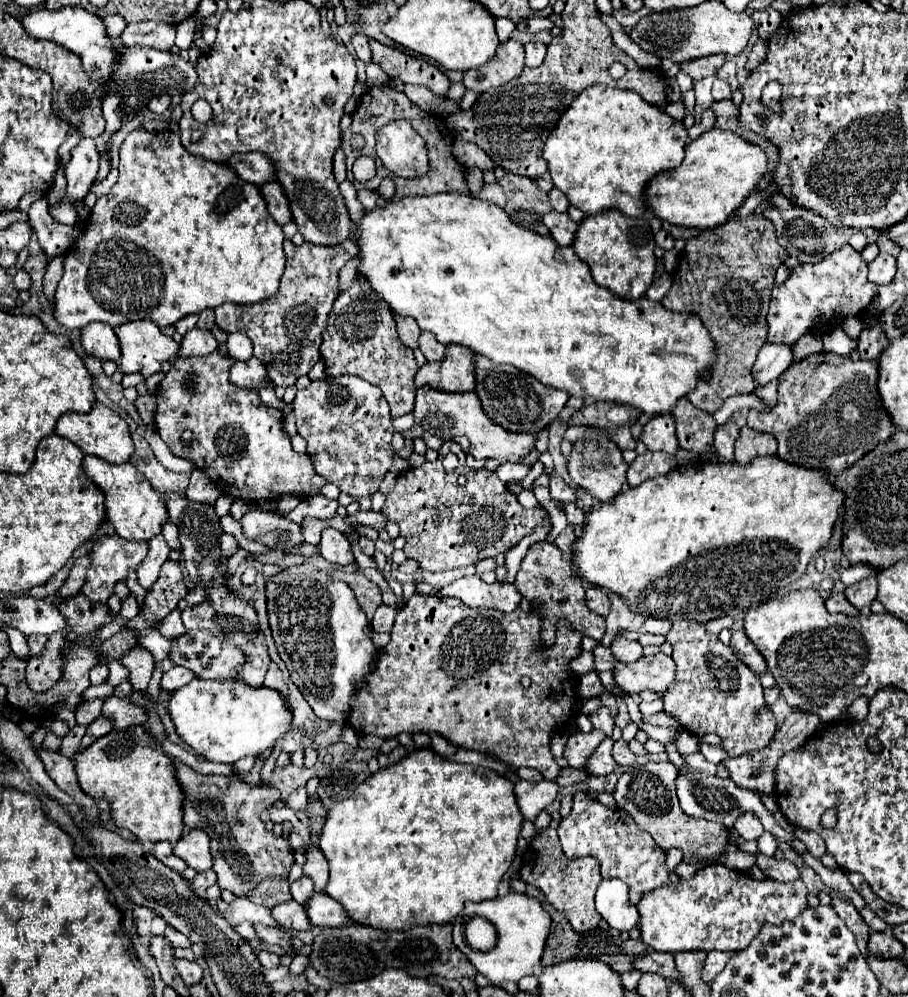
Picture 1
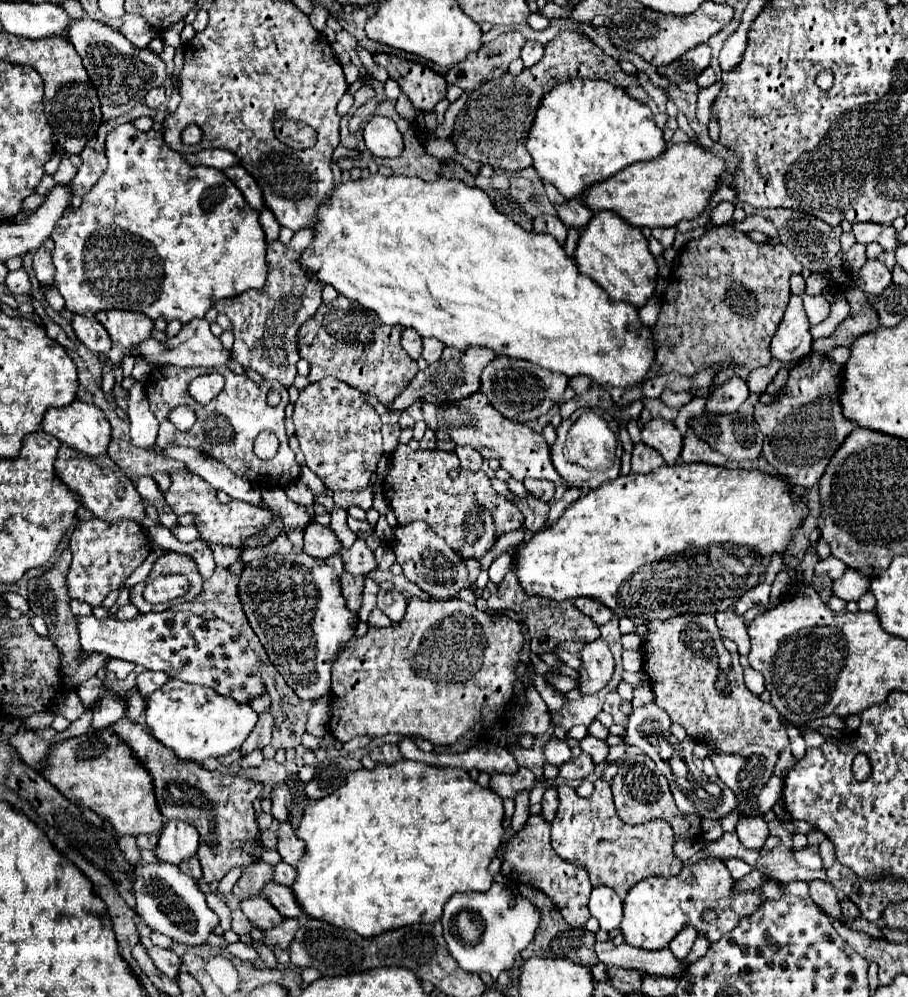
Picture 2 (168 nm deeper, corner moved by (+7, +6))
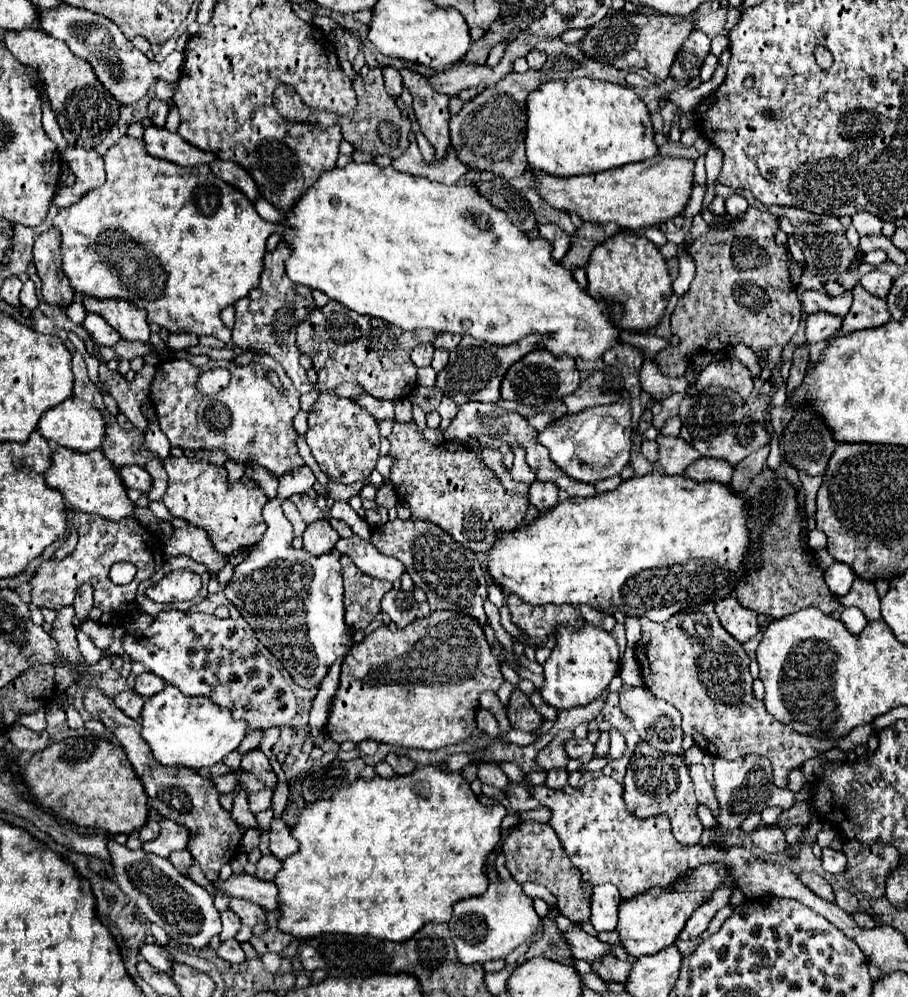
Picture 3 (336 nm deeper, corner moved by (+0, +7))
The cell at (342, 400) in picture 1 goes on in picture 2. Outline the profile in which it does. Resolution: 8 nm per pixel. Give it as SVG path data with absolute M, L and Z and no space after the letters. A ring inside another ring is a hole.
M324 377L300 391L292 419L306 465L326 487L332 491L360 491L368 487L384 451L380 437L382 423L374 407L368 403L366 393L344 381L336 381L334 377Z

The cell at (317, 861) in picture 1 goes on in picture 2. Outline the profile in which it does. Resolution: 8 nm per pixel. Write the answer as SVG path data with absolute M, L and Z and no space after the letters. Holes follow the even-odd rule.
M282 823L280 825L280 833L278 833L278 853L292 867L296 867L298 861L300 861L300 857L304 855L304 841L296 837L296 831L292 829L290 823Z

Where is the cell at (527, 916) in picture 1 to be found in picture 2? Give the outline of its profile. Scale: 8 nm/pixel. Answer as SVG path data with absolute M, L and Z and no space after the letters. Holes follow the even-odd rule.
M494 883L486 893L478 891L466 891L466 893L456 893L450 897L450 901L444 907L444 917L442 923L446 927L446 943L450 949L450 955L458 961L458 965L464 971L480 971L480 973L490 973L494 979L502 973L512 969L520 961L520 953L530 945L534 939L534 931L538 929L540 923L540 909L530 903L528 897L524 895L512 895L506 885ZM460 911L474 911L480 915L484 923L484 933L478 945L462 945L454 935L452 935L452 923L456 921L456 915Z

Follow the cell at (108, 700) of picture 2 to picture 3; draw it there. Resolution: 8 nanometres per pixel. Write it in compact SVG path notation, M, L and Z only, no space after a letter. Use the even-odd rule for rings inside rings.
M125 690L125 692L119 692L115 698L115 704L119 710L123 710L129 718L137 720L139 714L141 714L141 704L143 704L143 698L137 696L137 692L133 690Z

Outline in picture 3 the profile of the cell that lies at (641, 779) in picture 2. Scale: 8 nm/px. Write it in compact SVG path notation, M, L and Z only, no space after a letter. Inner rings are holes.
M639 742L629 760L623 788L625 788L623 796L625 796L629 812L635 812L635 816L639 818L667 814L671 816L673 836L681 844L693 846L699 842L703 826L697 818L697 798L693 792L693 782L689 778L689 768L681 756L663 754L651 748L647 742Z

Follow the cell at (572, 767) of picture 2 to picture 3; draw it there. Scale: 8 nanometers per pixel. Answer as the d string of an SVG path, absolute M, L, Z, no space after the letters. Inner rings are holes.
M553 768L553 770L549 770L549 772L547 772L545 786L551 788L551 790L559 790L559 788L567 786L567 770L563 770L563 768Z

